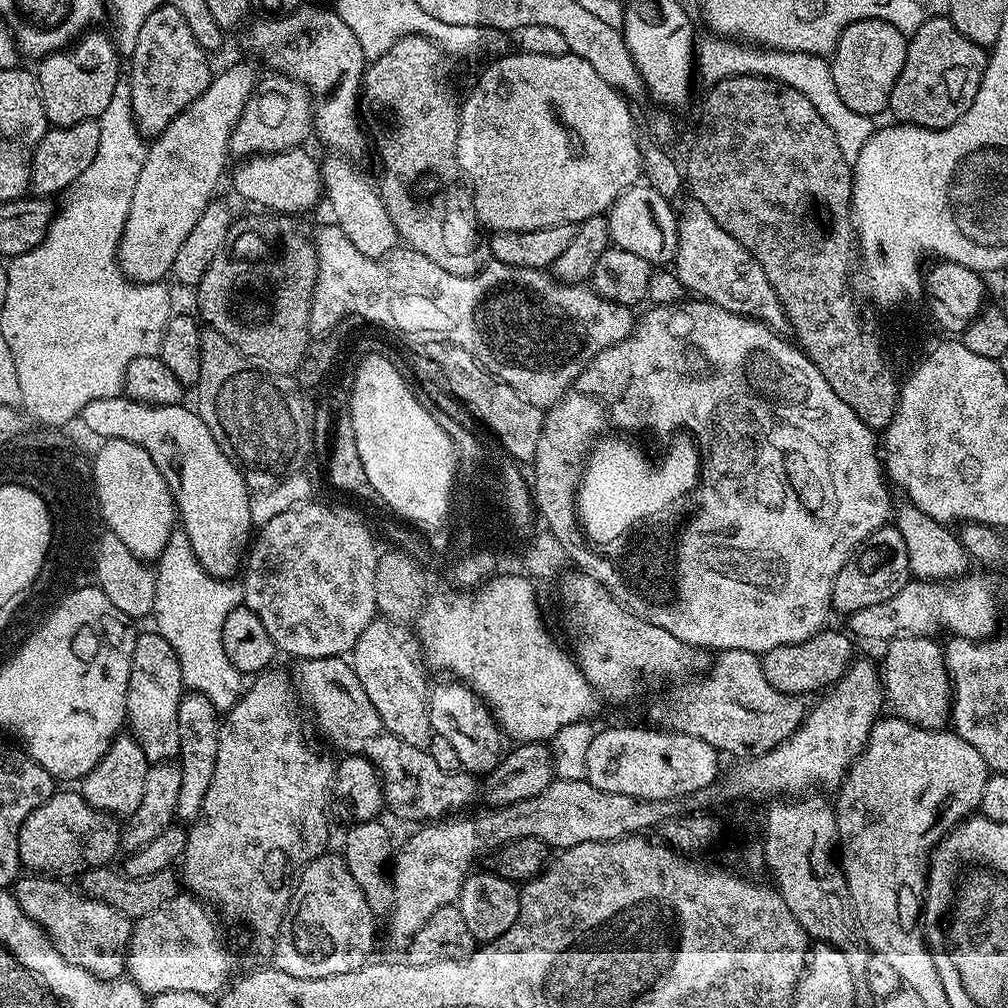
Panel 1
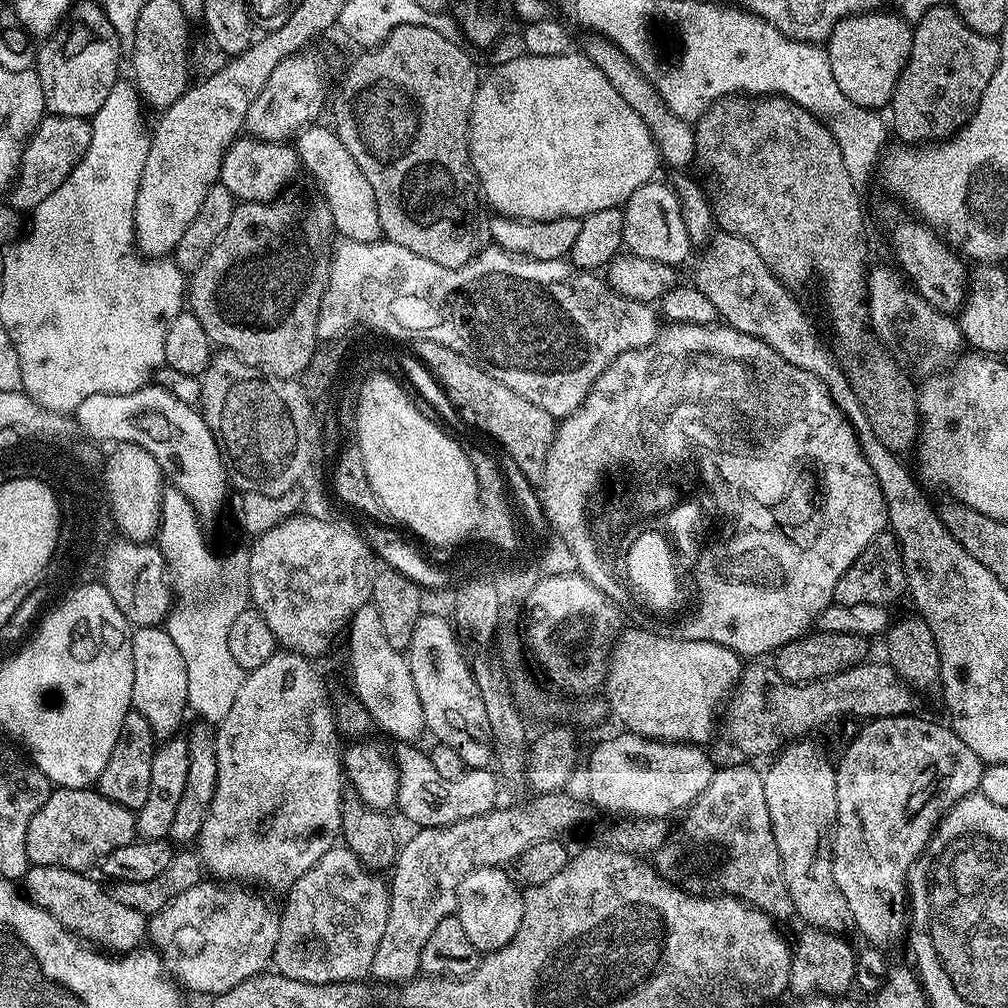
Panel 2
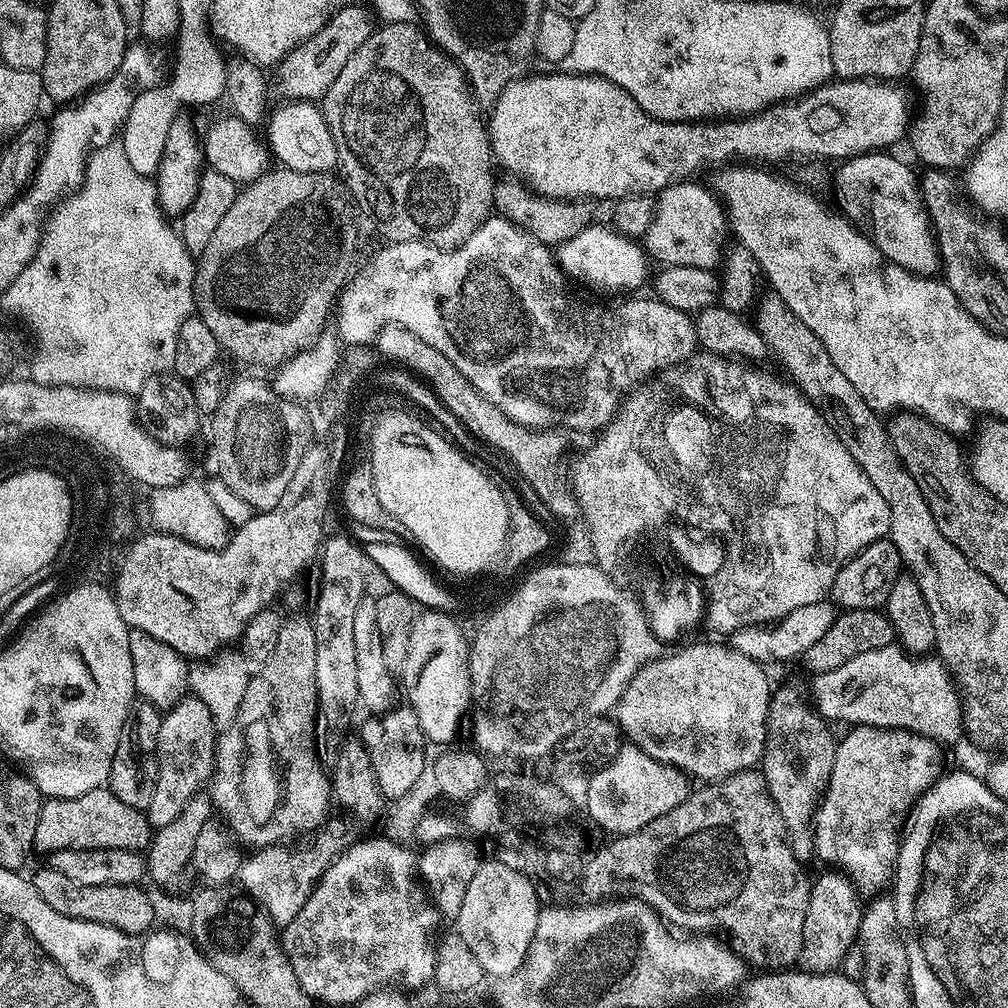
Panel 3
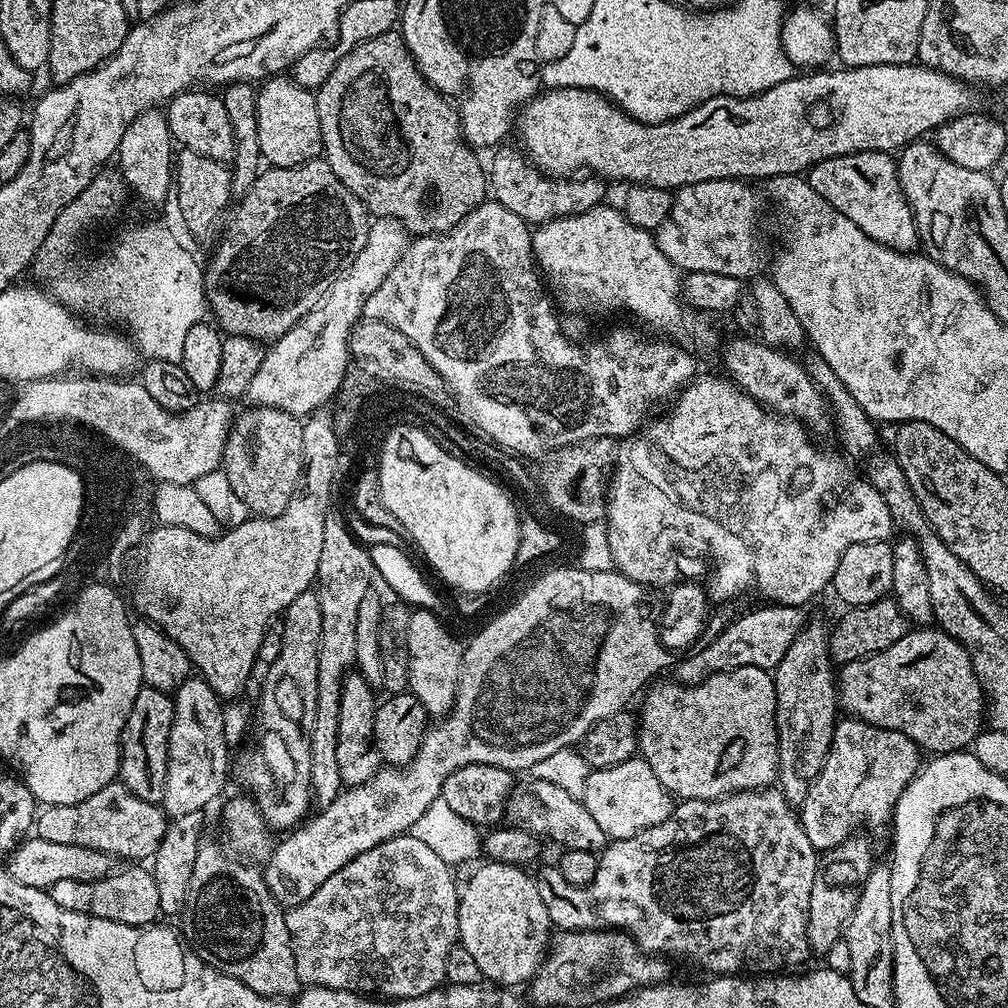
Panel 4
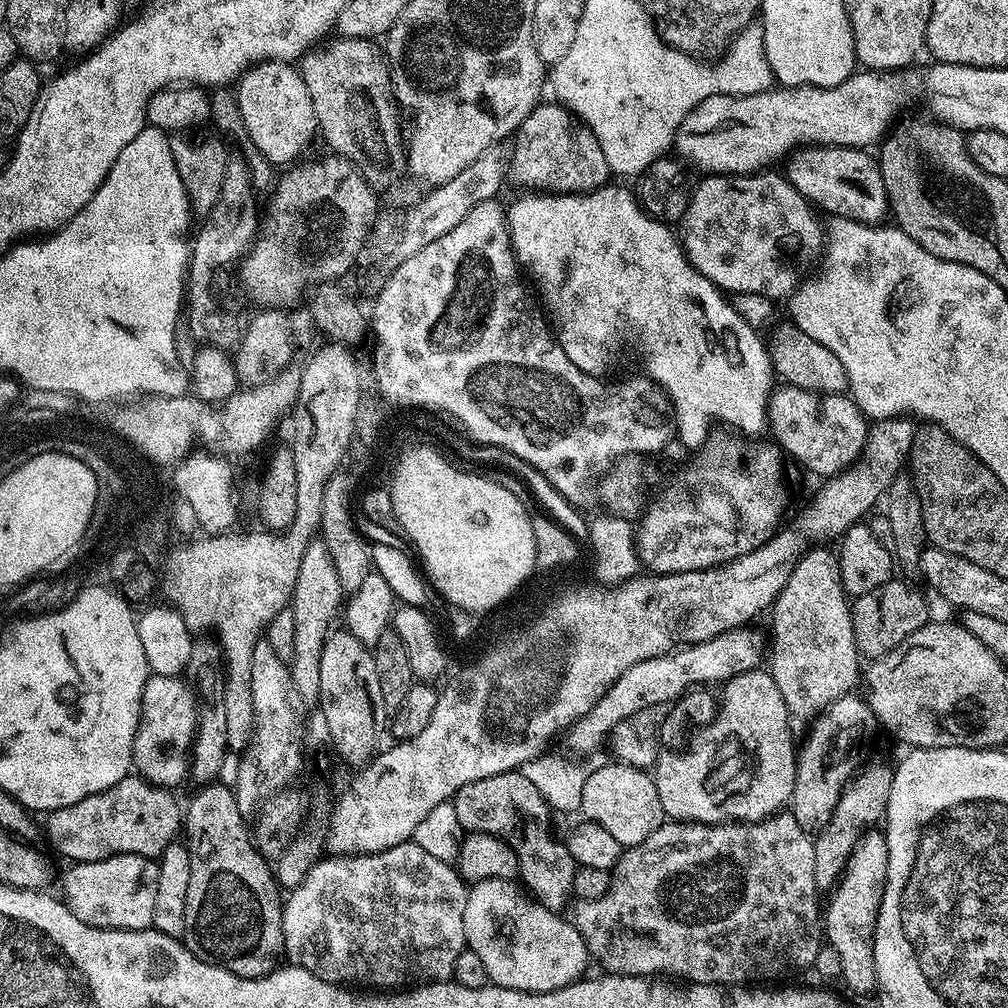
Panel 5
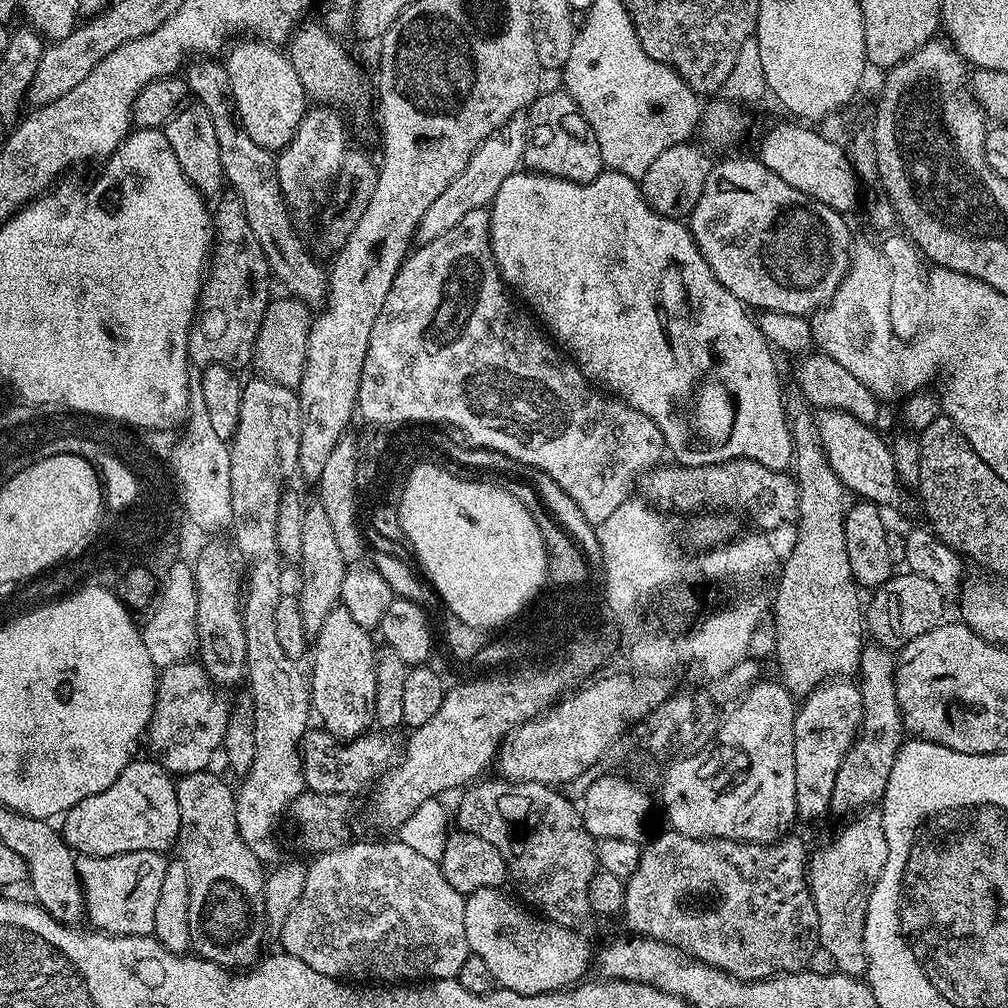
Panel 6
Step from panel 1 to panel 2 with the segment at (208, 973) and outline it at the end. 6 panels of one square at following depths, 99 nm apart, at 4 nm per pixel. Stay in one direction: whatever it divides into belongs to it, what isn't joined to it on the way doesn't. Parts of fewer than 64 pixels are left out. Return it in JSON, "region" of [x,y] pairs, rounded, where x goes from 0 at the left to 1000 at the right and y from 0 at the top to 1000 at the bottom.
{"region":[[[200,871],[188,883],[181,883],[160,905],[150,906],[147,915],[146,932],[166,953],[175,959],[173,968],[184,981],[190,984],[203,984],[206,990],[213,990],[222,984],[232,982],[236,974],[257,968],[262,959],[270,956],[270,947],[276,935],[278,910],[258,889],[245,885],[245,880],[234,875],[219,875],[214,871]]]}

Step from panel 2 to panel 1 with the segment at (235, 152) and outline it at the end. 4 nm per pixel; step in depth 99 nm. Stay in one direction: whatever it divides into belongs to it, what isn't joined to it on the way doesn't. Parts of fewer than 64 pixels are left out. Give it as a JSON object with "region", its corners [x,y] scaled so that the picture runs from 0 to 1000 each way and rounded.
{"region":[[[305,146],[289,147],[283,151],[272,151],[247,155],[239,158],[238,163],[230,171],[230,187],[242,198],[247,198],[250,204],[258,208],[269,208],[279,212],[295,212],[294,210],[306,210],[313,201],[318,201],[321,191],[321,177],[317,173],[317,163],[308,152]]]}

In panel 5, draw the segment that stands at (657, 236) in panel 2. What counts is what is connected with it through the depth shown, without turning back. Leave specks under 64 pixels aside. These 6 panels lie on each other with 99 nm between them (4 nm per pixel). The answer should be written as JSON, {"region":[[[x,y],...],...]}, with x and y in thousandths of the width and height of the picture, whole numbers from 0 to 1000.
{"region":[[[770,169],[740,175],[702,173],[697,178],[691,187],[689,184],[686,188],[683,207],[677,219],[677,245],[683,259],[719,291],[754,290],[767,300],[785,295],[799,277],[801,266],[806,261],[807,265],[817,249],[819,226],[810,215],[811,207]]]}

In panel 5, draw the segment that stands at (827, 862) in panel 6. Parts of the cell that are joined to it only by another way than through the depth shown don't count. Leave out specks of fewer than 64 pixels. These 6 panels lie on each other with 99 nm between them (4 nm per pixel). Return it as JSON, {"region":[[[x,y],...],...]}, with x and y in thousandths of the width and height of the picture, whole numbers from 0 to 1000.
{"region":[[[866,823],[858,825],[853,832],[853,837],[845,844],[845,850],[841,852],[841,859],[834,870],[833,876],[824,886],[825,895],[820,896],[819,904],[815,909],[815,925],[820,936],[835,946],[835,976],[838,976],[845,984],[850,984],[853,988],[865,988],[869,982],[869,962],[867,960],[867,923],[869,922],[869,912],[873,906],[873,896],[877,880],[881,874],[881,836],[876,824]]]}

